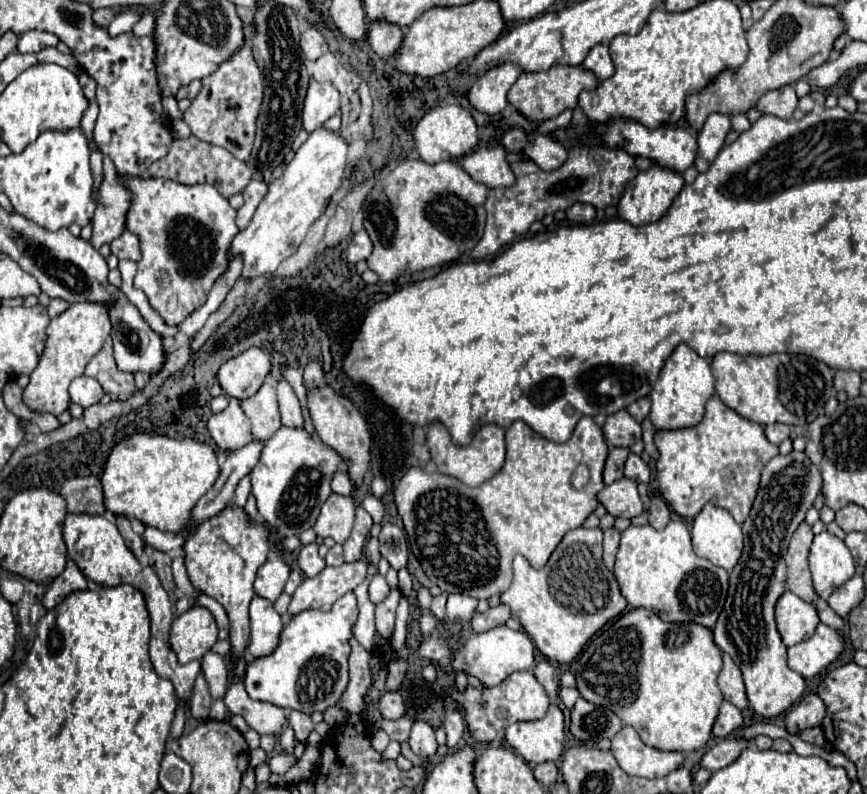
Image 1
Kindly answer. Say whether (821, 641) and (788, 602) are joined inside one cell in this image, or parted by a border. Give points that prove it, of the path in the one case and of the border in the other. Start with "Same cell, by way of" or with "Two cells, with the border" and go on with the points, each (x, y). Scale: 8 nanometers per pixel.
Two cells, with the border (788, 648), (810, 639), (815, 634), (820, 622)

